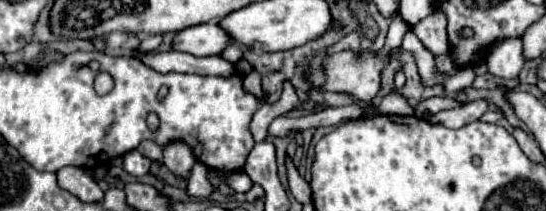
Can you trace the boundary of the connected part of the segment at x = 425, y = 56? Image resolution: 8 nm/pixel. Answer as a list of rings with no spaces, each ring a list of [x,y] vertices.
[[[407,33],[403,39],[403,49],[409,51],[417,63],[419,79],[423,87],[433,87],[433,85],[443,85],[447,81],[447,73],[439,73],[435,65],[435,55],[415,37],[415,33]]]

